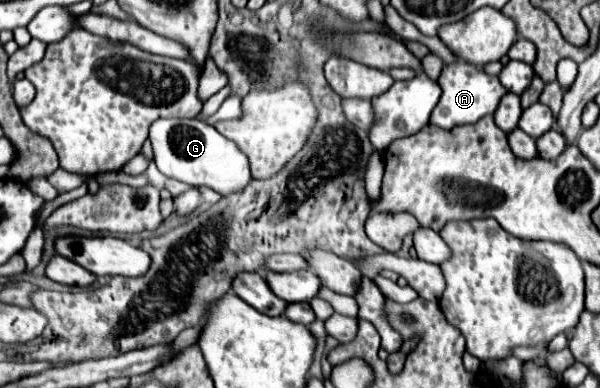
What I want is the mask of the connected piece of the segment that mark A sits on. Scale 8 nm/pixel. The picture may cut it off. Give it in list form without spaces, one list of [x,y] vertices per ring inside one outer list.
[[[457,60],[443,68],[439,76],[439,86],[443,90],[439,104],[431,112],[431,124],[439,126],[443,130],[451,130],[461,124],[475,124],[487,114],[493,114],[501,102],[501,98],[507,94],[507,88],[499,82],[499,76],[489,76],[483,72],[481,66],[469,64],[465,60]]]

